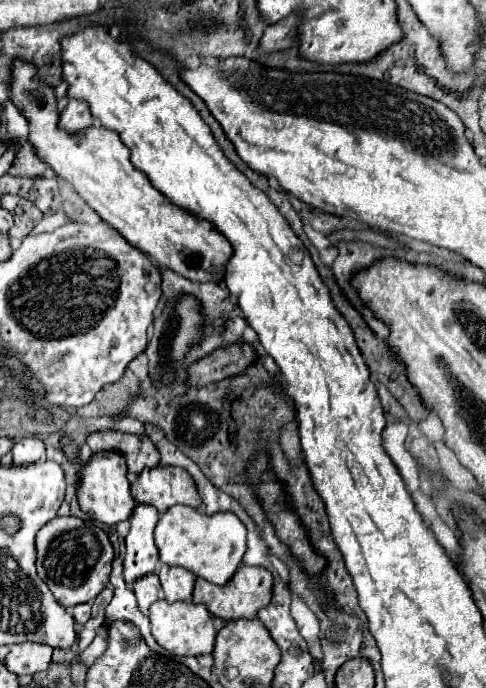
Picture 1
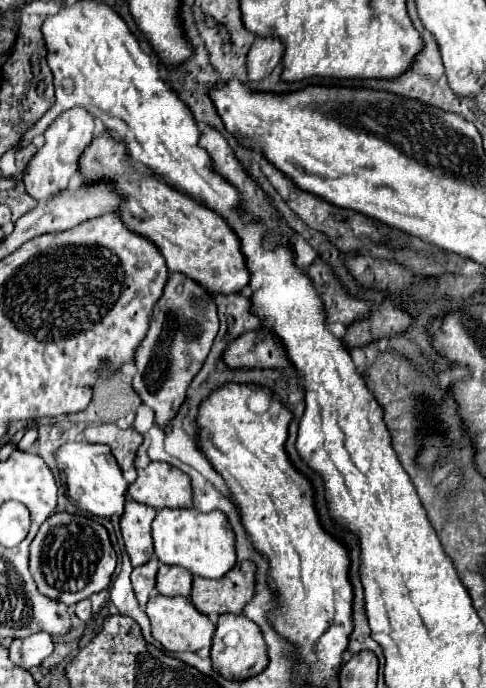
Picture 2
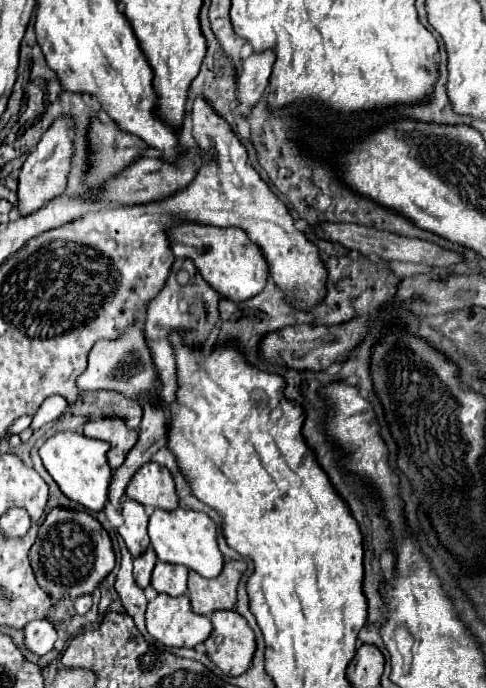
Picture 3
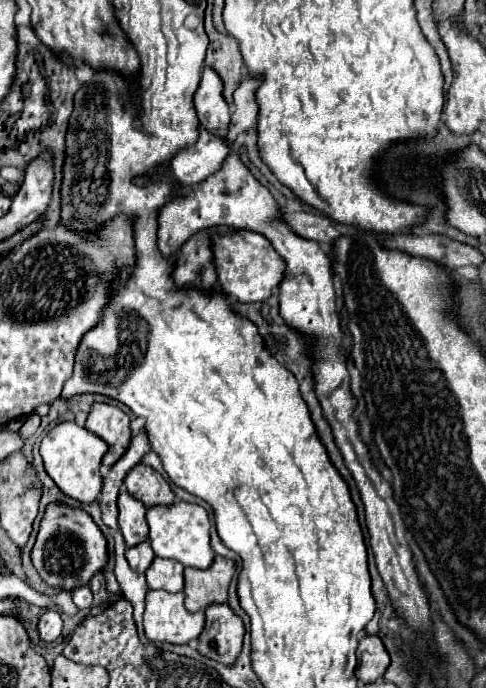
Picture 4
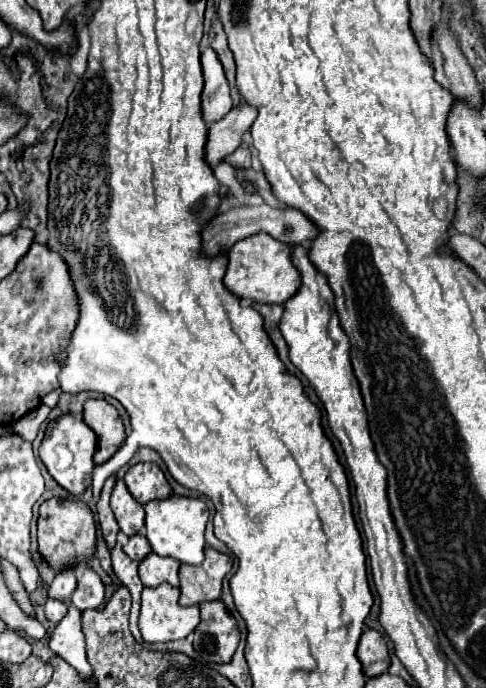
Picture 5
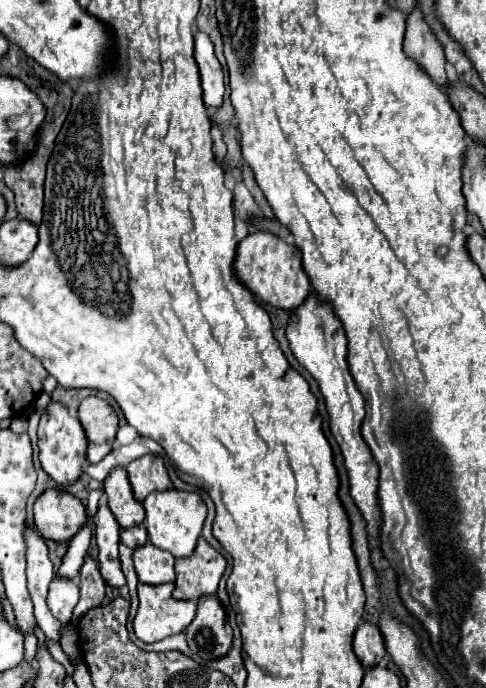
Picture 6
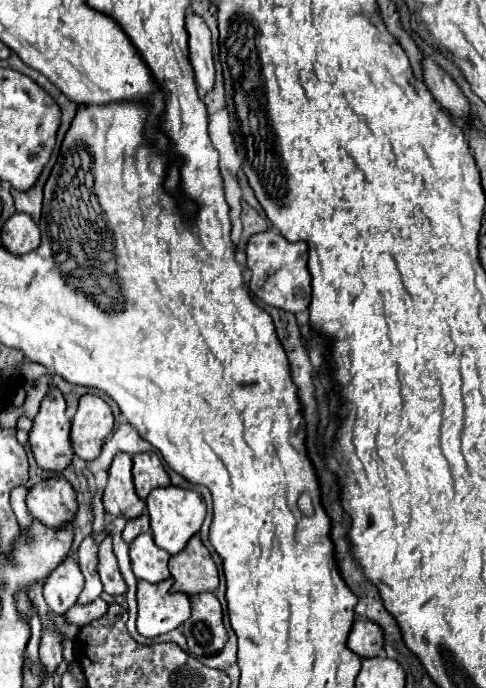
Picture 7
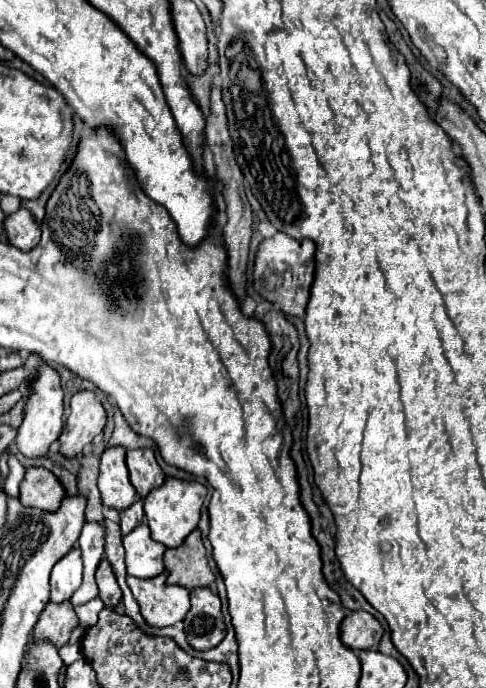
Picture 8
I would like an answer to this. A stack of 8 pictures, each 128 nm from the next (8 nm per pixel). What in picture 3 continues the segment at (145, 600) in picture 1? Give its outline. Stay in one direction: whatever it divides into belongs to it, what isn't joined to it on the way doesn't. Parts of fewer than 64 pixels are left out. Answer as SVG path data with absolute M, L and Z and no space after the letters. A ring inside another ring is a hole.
M152 548L142 552L142 556L134 558L134 578L138 580L138 586L146 588L150 584L150 574L152 574L152 568L156 566L156 562L158 562L158 558L154 556Z

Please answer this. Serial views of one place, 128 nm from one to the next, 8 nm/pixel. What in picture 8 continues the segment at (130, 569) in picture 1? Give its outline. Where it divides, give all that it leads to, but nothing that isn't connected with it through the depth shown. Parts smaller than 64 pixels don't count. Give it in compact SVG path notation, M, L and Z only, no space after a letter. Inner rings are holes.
M112 446L102 452L98 488L102 494L102 504L110 508L124 510L134 502L136 490L130 484L124 446Z

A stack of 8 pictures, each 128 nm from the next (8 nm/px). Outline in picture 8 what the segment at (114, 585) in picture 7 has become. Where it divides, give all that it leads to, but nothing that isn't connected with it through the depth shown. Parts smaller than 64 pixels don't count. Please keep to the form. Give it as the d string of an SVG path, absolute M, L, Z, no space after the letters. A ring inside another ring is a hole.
M102 560L98 570L96 570L96 582L98 582L98 596L104 602L104 606L116 608L120 598L122 598L122 592L118 588L116 576L114 576L114 572L106 560Z

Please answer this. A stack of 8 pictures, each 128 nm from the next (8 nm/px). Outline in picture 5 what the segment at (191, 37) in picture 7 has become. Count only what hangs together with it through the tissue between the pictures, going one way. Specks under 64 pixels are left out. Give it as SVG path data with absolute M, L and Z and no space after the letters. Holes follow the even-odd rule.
M210 46L200 50L202 72L204 72L204 90L202 90L202 114L206 122L216 122L224 118L232 108L228 80L222 72L222 64L218 64L218 56Z

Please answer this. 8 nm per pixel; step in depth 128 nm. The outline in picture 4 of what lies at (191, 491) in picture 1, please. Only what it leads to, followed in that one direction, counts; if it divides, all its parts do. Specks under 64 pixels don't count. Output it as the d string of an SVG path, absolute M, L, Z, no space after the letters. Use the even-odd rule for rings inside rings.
M136 464L128 472L124 486L130 492L130 496L140 500L146 508L156 506L156 504L168 506L176 500L174 492L170 490L168 482L164 480L164 476L158 474L156 470L152 470L150 466L146 466L146 464Z

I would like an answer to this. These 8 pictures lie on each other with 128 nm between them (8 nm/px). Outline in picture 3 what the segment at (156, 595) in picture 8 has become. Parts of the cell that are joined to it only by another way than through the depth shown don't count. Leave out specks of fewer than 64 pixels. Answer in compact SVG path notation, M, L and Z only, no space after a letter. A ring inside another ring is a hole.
M168 594L152 598L146 608L146 628L160 644L184 648L194 648L212 632L210 618L194 614L190 600L184 594L178 598Z

